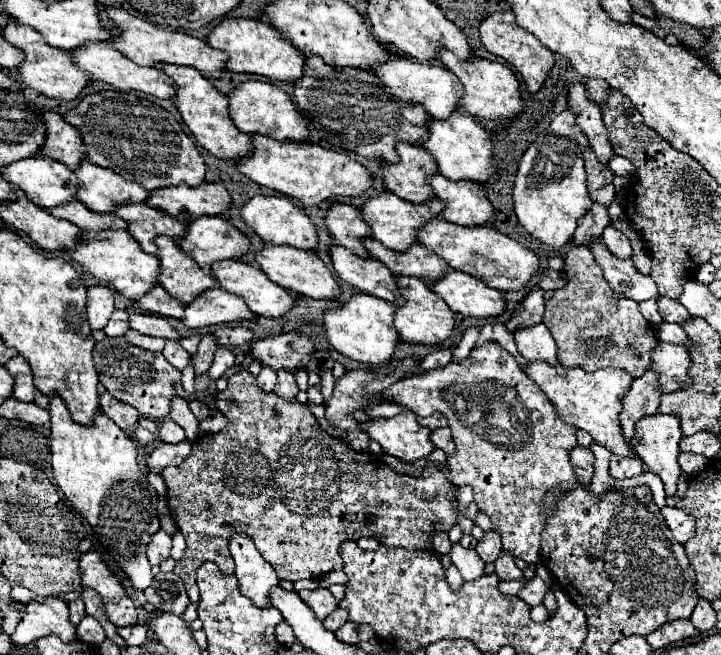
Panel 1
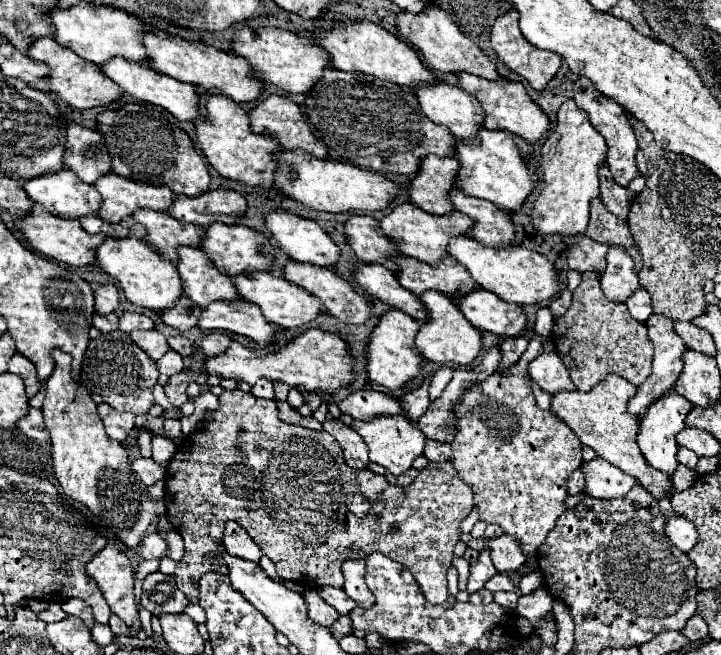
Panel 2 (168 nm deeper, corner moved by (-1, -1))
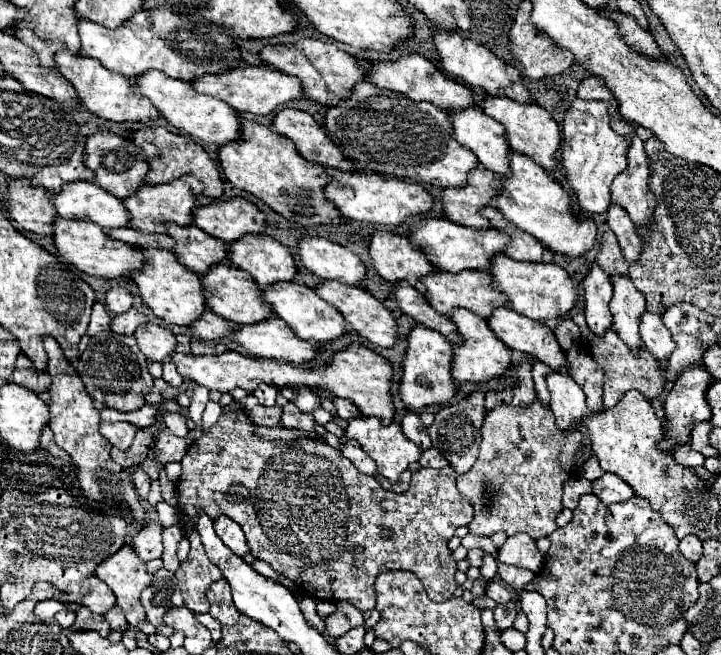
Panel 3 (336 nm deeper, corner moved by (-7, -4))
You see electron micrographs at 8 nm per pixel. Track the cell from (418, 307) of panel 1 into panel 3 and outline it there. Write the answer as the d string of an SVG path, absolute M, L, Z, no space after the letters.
M454 308L450 320L456 324L462 342L452 350L452 376L456 382L488 382L490 378L502 376L510 366L510 348L504 346L496 334L488 328L484 318L478 318L466 308Z

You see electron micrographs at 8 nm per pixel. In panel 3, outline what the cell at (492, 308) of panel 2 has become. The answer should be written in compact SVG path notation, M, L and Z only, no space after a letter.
M500 306L488 318L488 326L506 346L534 356L558 372L568 372L566 356L546 324Z

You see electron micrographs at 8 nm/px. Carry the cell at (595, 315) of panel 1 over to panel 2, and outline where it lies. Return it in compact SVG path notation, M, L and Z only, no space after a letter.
M582 273L582 283L572 295L570 309L564 317L554 319L552 341L580 391L590 391L610 373L616 373L634 385L642 385L652 369L652 341L648 339L646 327L628 315L626 305L612 303L600 291L596 273Z

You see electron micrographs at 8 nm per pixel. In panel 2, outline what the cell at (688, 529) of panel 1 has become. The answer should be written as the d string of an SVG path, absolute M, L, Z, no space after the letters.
M662 499L660 509L666 513L666 535L670 537L670 541L684 553L688 553L696 541L698 541L698 531L696 527L682 515L676 515L676 511L672 509L668 499Z

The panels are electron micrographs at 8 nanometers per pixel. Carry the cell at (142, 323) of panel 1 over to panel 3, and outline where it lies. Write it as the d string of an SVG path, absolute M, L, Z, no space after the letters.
M130 308L130 310L124 312L124 314L112 316L110 328L112 328L114 332L118 332L118 334L134 334L134 330L136 330L138 326L146 324L146 322L148 322L148 318L146 318L144 314L140 314L138 310Z

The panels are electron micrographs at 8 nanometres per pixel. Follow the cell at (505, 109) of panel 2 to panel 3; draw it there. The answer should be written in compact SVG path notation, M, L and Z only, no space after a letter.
M486 94L480 102L480 108L492 116L494 120L498 120L504 130L506 130L506 138L508 144L514 152L526 154L528 158L532 158L536 164L540 164L546 170L554 170L556 162L554 162L554 152L560 146L560 128L554 122L554 118L538 104L534 102L514 102L512 98L502 98L502 96L490 96Z

